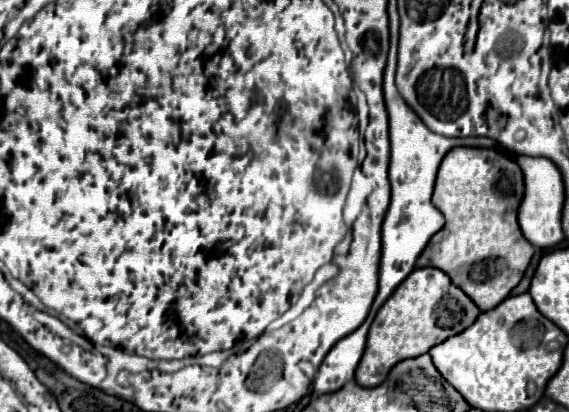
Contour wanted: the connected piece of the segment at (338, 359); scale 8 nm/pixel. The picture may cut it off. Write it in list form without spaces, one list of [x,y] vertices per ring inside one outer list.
[[[360,325],[354,333],[340,339],[324,357],[316,379],[314,379],[314,395],[332,393],[340,389],[344,383],[354,379],[354,371],[362,357],[366,345],[366,333],[370,325]]]

